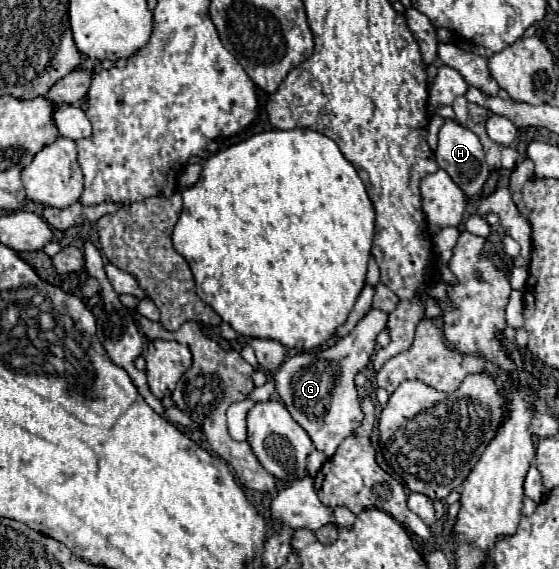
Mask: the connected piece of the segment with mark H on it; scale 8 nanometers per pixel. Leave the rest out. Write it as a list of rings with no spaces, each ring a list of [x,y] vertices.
[[[446,119],[444,125],[438,131],[438,149],[436,149],[436,163],[456,181],[456,185],[466,193],[468,199],[478,201],[482,185],[488,179],[488,165],[484,161],[484,151],[482,143],[476,133],[472,133],[466,125],[460,125],[458,121]]]

